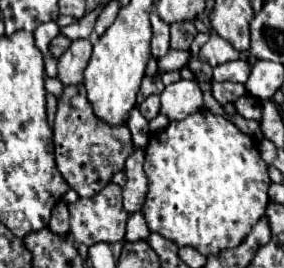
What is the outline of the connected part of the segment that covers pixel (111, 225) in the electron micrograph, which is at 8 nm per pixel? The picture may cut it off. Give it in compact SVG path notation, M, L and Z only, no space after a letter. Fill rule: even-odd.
M109 183L97 197L77 199L69 205L71 235L85 243L115 243L125 237L129 213L121 205L121 187Z

